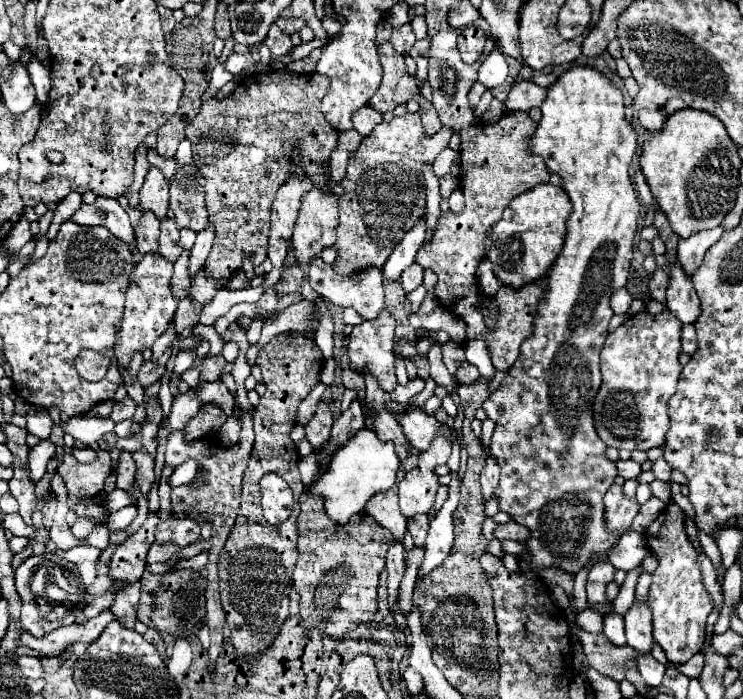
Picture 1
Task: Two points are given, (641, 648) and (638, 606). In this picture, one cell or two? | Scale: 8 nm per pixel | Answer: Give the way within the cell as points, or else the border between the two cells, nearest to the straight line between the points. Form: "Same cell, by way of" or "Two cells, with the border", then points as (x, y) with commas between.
Same cell, by way of (635, 640)

